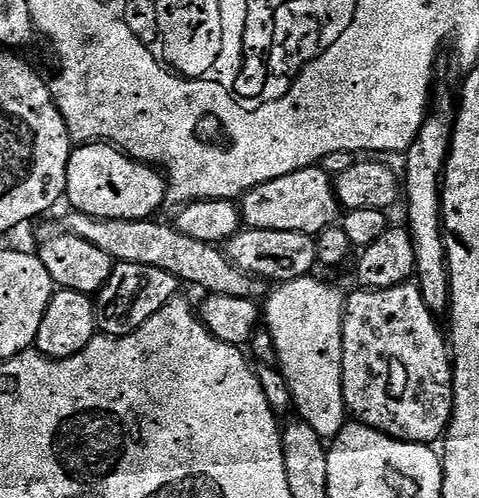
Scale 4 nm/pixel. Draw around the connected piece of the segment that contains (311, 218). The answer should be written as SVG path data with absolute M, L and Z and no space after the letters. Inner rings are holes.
M320 165L303 167L301 171L258 185L242 199L242 217L249 228L293 231L316 237L333 226L341 215L342 206L336 196L333 176Z

